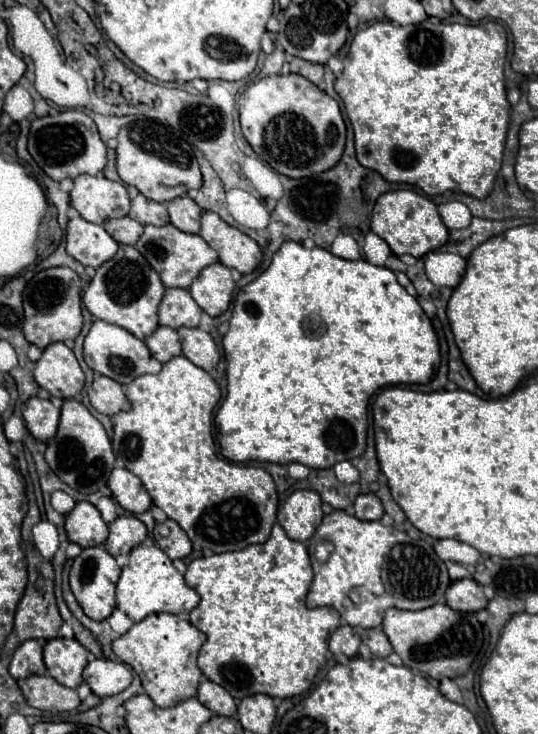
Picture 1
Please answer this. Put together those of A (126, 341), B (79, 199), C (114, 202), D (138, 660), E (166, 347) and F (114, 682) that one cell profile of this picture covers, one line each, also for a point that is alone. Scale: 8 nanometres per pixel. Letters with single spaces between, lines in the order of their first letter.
A
B C
D
E
F

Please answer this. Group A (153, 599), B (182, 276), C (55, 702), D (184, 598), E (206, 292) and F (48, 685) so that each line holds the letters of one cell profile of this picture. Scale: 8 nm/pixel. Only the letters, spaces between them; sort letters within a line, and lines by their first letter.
A D
B
C F
E

